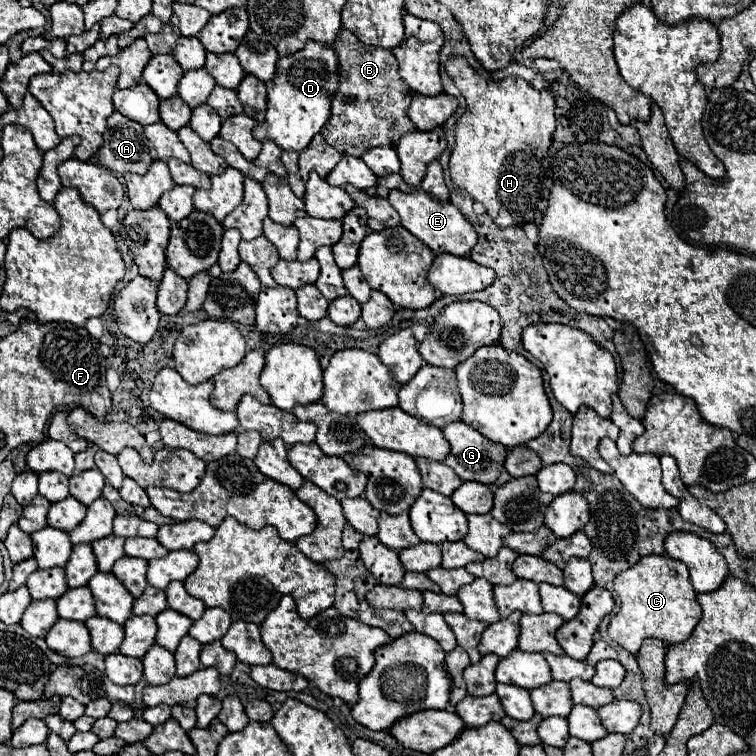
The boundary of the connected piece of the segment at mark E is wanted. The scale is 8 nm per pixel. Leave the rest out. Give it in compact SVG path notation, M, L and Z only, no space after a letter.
M395 189L389 193L389 203L397 209L401 217L401 225L435 253L451 253L451 255L467 257L477 243L477 231L471 227L471 223L467 223L467 219L463 219L459 209L449 201L439 201L431 195L423 195L423 191L419 189L415 189L413 193L403 193Z

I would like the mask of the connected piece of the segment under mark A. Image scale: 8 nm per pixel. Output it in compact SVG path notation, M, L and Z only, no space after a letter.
M115 111L109 117L103 145L97 151L99 163L113 173L139 173L149 171L153 159L147 151L147 137L141 123L135 123Z

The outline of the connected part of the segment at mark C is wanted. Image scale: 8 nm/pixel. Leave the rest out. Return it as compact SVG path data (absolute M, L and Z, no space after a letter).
M649 555L647 559L641 559L635 567L619 573L615 577L615 593L621 597L621 609L611 617L609 623L609 637L621 645L631 655L637 655L641 643L649 637L661 639L665 645L677 645L691 637L691 631L701 621L701 605L697 601L697 593L691 585L689 571L683 563L677 563L675 559L667 555Z

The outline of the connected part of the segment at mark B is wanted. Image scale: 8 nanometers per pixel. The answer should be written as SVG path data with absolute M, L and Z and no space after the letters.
M347 29L339 31L333 47L339 55L341 83L331 103L331 117L327 125L323 125L321 135L339 153L353 157L361 157L365 151L379 145L397 147L399 139L413 131L415 125L407 117L413 91L401 79L395 55L389 49L367 47L365 43L359 43L359 39Z

